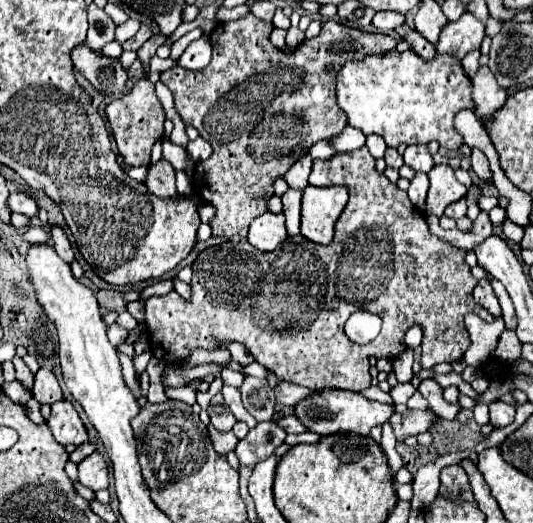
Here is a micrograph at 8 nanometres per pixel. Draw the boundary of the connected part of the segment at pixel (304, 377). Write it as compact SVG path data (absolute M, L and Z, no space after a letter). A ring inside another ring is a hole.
M363 146L359 150L353 150L353 152L345 152L345 154L337 154L329 160L315 160L313 162L313 170L311 170L311 176L309 176L309 184L313 186L347 186L351 192L349 192L349 204L345 206L341 218L339 218L339 224L335 226L335 238L329 246L321 246L321 244L313 244L309 242L307 238L303 238L301 234L297 236L289 236L281 246L277 246L277 250L273 252L259 252L257 248L253 248L247 240L239 240L237 244L233 242L225 242L221 246L213 246L213 248L207 248L203 250L197 260L193 262L193 282L191 282L191 290L193 290L193 296L191 300L183 300L177 292L169 292L165 296L151 296L147 302L145 302L145 322L147 322L147 334L149 334L149 344L151 344L151 352L153 356L165 360L167 364L181 364L185 362L185 358L189 356L191 350L195 348L217 348L219 342L241 342L249 352L251 356L263 364L265 368L273 370L275 376L279 380L287 380L287 382L293 382L297 386L305 386L305 388L345 388L345 390L351 390L351 392L361 392L365 388L369 388L371 384L371 376L369 376L369 362L367 358L369 356L375 356L375 358L389 358L393 360L395 356L399 356L403 350L405 350L405 332L409 330L409 326L413 324L419 324L419 326L439 326L441 320L445 318L445 342L453 348L461 348L461 354L445 354L445 362L455 362L455 360L461 360L465 350L469 348L471 340L469 340L469 334L465 330L465 324L463 324L463 316L467 312L477 312L485 322L493 322L493 316L473 300L473 288L477 284L477 280L471 276L469 272L469 266L465 264L465 252L463 250L457 250L453 248L449 242L443 242L439 240L437 236L433 236L427 228L427 220L423 218L423 214L409 202L407 198L407 192L399 190L395 184L391 184L387 180L385 174L379 174L375 170L375 158L369 154L369 150ZM357 310L367 310L371 314L377 314L381 320L383 320L383 326L381 326L381 332L379 336L371 342L371 344L349 344L345 332L343 332L343 324L345 320L357 312Z

